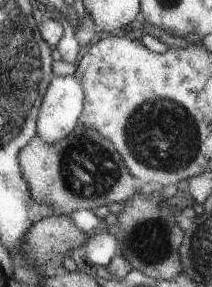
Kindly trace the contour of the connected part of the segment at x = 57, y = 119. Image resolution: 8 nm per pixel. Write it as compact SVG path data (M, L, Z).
M53 75L36 115L36 134L50 144L71 133L82 110L83 96L75 75Z

